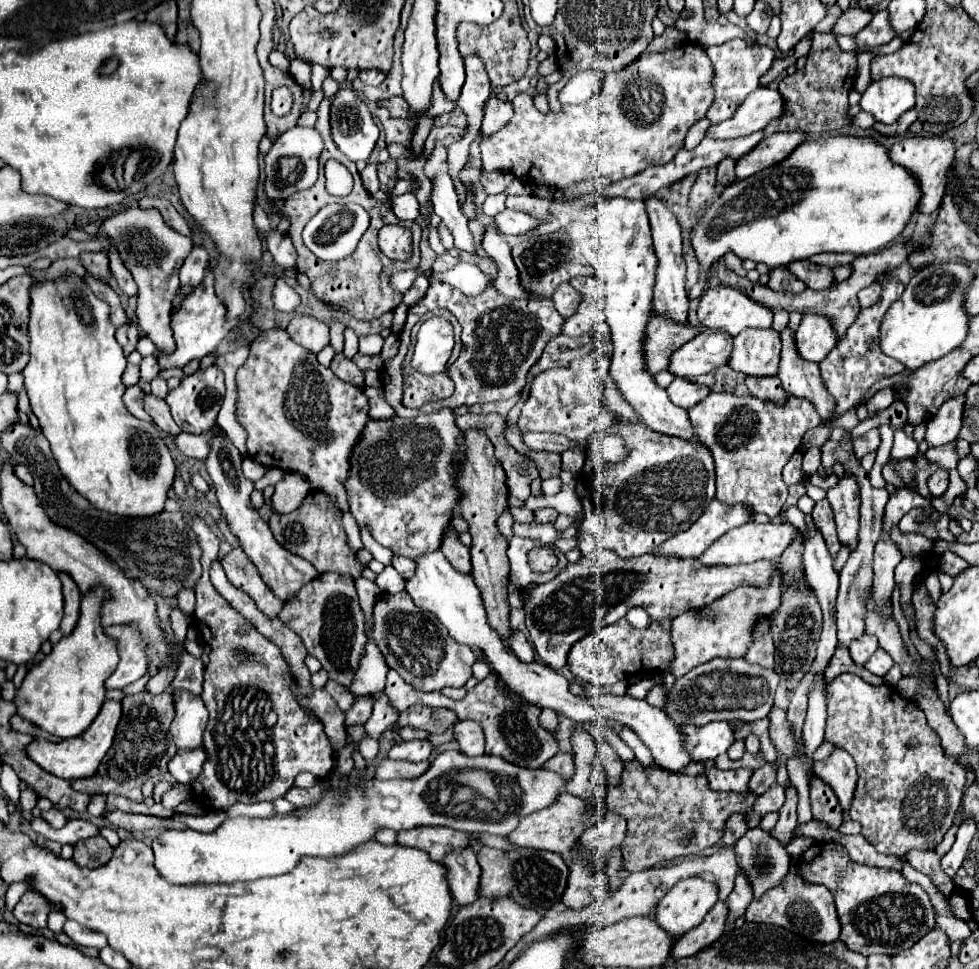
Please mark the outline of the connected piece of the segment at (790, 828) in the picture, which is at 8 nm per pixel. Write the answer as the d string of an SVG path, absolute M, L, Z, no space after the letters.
M790 784L790 788L786 790L786 802L778 812L778 822L776 822L774 830L770 832L770 835L775 837L782 846L786 846L790 842L790 838L796 830L796 802L798 802L796 788Z

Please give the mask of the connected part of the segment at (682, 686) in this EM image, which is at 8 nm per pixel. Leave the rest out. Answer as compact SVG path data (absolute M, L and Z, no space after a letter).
M716 658L692 668L692 672L684 674L682 678L676 678L674 688L668 690L668 702L664 710L678 724L708 724L714 720L754 722L766 718L774 706L778 680L780 678L774 670L750 664L744 658Z

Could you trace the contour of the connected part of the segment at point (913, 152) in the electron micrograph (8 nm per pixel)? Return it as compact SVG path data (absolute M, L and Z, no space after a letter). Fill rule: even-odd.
M918 136L904 138L904 140L898 140L890 148L890 160L898 166L904 166L920 184L920 190L922 190L922 198L918 202L920 214L932 214L940 208L940 200L942 200L942 194L944 194L944 188L946 188L946 174L948 174L948 168L952 166L954 154L956 154L954 142L940 138L940 136L934 136L934 138L918 138Z

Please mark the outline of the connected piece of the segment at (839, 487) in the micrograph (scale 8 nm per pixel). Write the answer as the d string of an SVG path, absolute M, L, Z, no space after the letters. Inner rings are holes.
M844 476L834 488L828 490L828 502L832 504L838 538L842 546L850 546L850 550L858 544L858 508L860 508L860 488L856 480L850 476Z

